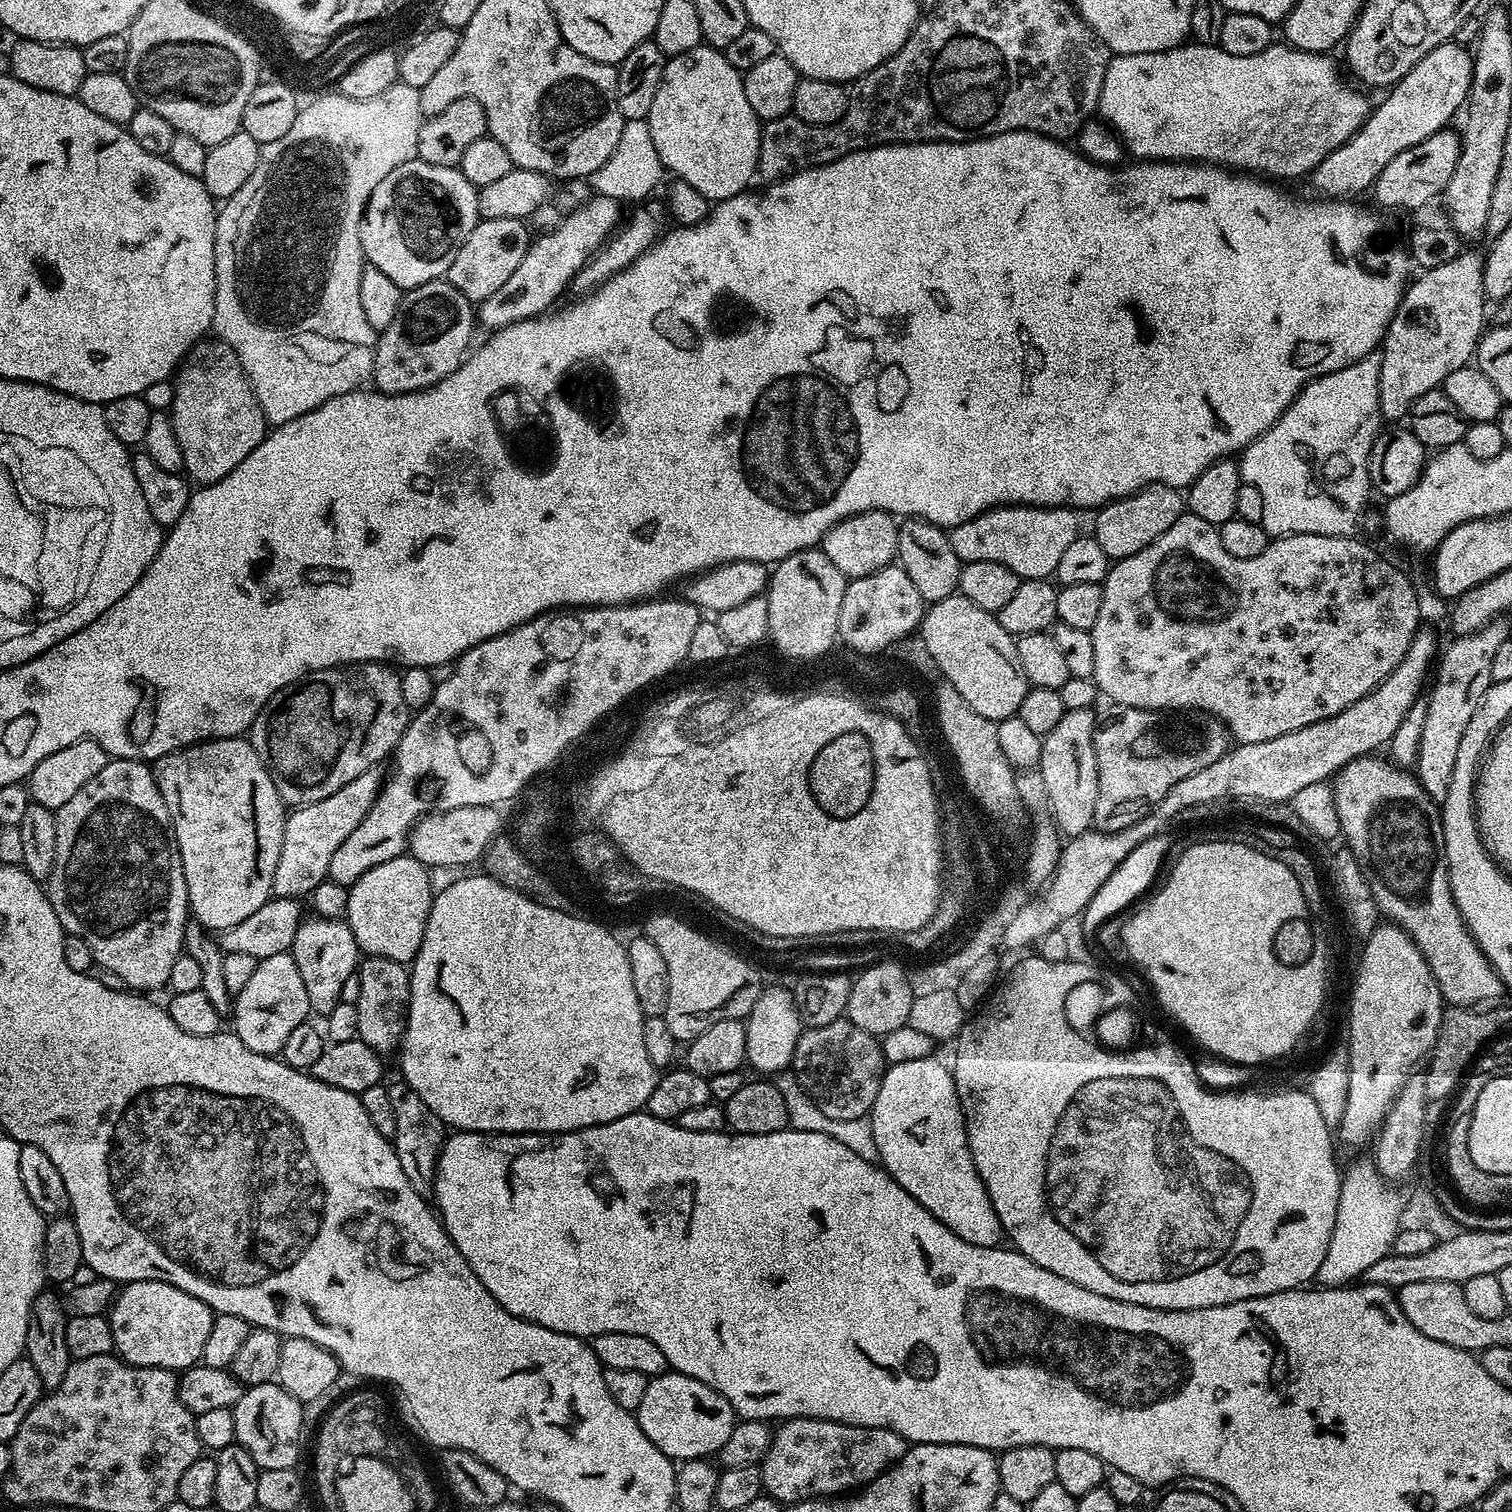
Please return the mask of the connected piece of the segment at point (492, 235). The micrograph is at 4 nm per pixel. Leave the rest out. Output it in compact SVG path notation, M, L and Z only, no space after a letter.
M481 218L470 230L470 238L462 242L454 262L450 262L447 280L451 282L466 298L473 302L479 302L490 298L510 279L514 269L526 258L526 250L530 243L528 236L529 225L523 220L514 218Z

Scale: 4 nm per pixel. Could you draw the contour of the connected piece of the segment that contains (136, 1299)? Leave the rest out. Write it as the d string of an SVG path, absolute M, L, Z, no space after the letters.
M134 1280L121 1288L115 1293L108 1316L115 1355L139 1368L168 1368L174 1373L201 1363L214 1315L206 1302L170 1286L170 1282Z

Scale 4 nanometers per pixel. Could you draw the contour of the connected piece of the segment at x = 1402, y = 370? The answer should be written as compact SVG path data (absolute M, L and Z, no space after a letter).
M1461 250L1446 266L1425 268L1420 277L1413 279L1404 289L1398 310L1390 322L1384 343L1379 349L1382 354L1382 374L1378 380L1378 400L1380 414L1385 421L1400 422L1412 411L1412 404L1422 398L1422 394L1437 391L1445 378L1473 363L1480 337L1486 331L1484 324L1484 256L1481 253Z

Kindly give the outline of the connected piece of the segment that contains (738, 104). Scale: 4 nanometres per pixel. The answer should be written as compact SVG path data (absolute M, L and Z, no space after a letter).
M701 42L694 50L686 50L686 54L678 54L665 63L658 94L654 94L647 121L650 138L654 138L658 158L662 158L665 170L675 179L690 182L690 186L694 186L694 190L698 190L698 194L702 194L709 202L734 198L739 192L745 191L751 185L748 183L752 176L754 180L757 175L762 122L746 99L743 75L737 68L730 66L719 48L709 48Z

